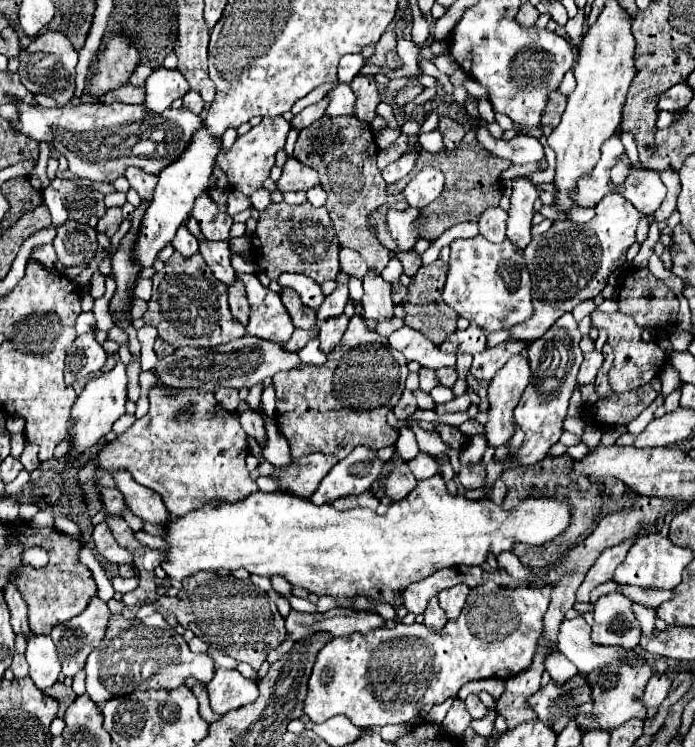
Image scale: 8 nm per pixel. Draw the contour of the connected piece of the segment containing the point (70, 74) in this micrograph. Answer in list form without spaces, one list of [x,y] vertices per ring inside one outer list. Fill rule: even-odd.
[[[46,30],[38,34],[28,48],[20,52],[20,66],[18,74],[22,84],[32,92],[32,94],[48,94],[52,96],[60,106],[68,104],[74,96],[74,68],[78,64],[78,52],[74,50],[72,42],[58,30]]]

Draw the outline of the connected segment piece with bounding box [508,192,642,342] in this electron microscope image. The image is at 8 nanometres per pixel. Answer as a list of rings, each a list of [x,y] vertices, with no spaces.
[[[610,192],[600,200],[594,220],[586,226],[564,220],[554,222],[548,232],[534,236],[524,250],[532,274],[534,316],[518,326],[512,326],[508,330],[510,338],[524,342],[538,340],[566,310],[572,310],[586,298],[598,296],[608,284],[608,276],[624,264],[628,246],[636,242],[634,232],[640,218],[642,212],[638,212],[622,194]]]

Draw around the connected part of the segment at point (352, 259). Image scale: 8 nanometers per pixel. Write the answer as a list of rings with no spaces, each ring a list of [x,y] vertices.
[[[340,248],[340,270],[362,278],[368,272],[368,266],[364,264],[364,260],[358,252],[348,250],[348,248]]]

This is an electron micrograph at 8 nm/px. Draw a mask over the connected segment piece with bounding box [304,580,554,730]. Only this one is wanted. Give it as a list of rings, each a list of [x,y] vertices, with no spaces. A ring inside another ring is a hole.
[[[488,580],[470,590],[462,614],[456,620],[448,620],[440,632],[430,630],[428,626],[404,624],[400,622],[394,628],[372,630],[370,634],[350,634],[332,638],[326,648],[316,656],[314,670],[308,682],[308,696],[304,702],[304,714],[312,722],[326,722],[336,714],[344,714],[358,728],[378,730],[386,724],[406,724],[416,718],[426,704],[440,704],[446,698],[454,698],[458,690],[482,678],[512,678],[514,674],[526,670],[530,658],[534,658],[534,646],[538,634],[542,632],[542,616],[548,608],[550,594],[554,586],[498,586]]]

